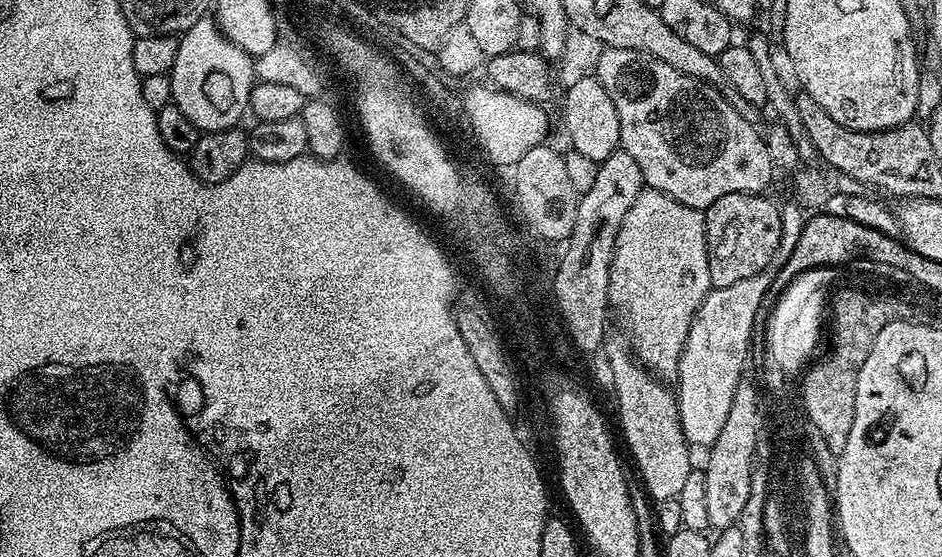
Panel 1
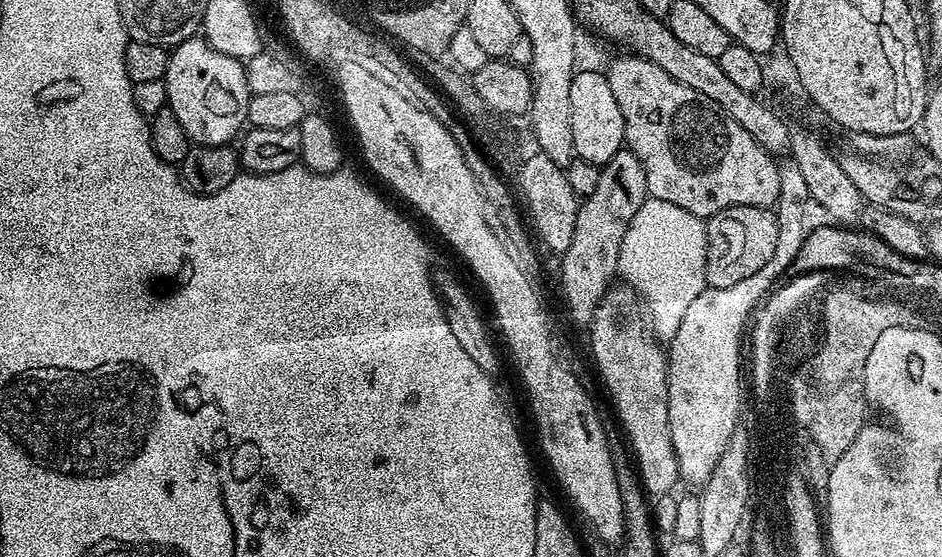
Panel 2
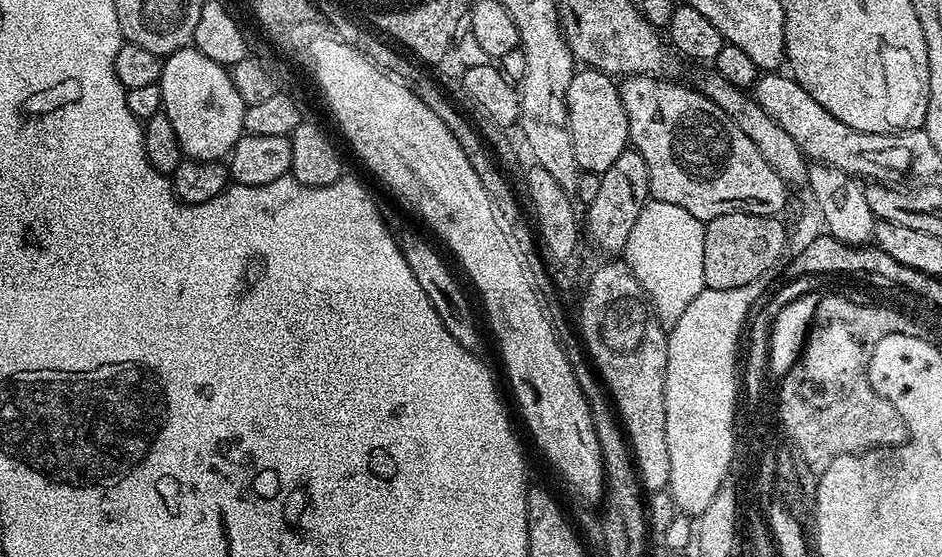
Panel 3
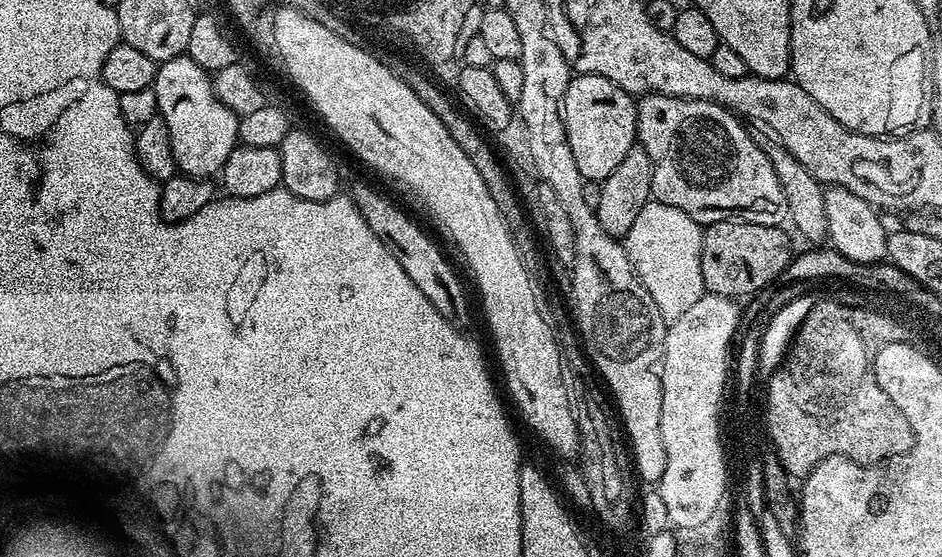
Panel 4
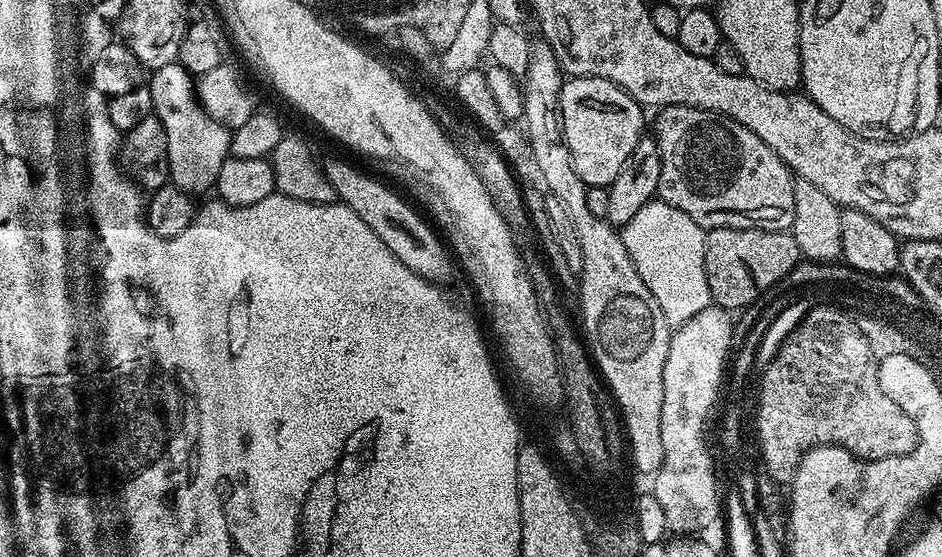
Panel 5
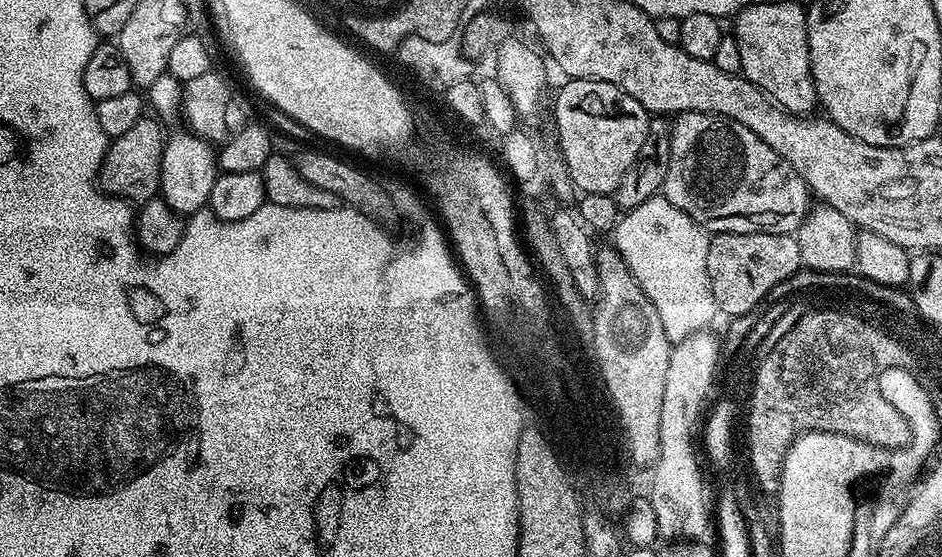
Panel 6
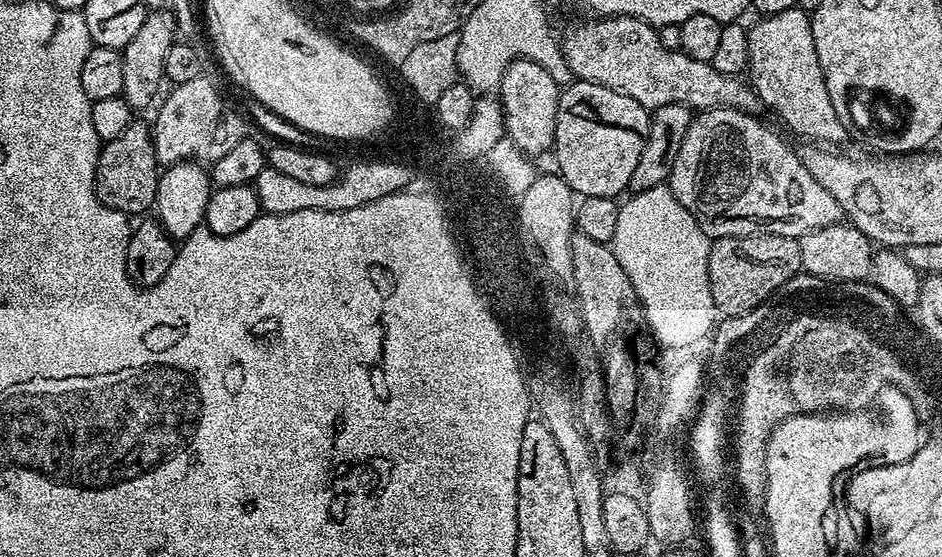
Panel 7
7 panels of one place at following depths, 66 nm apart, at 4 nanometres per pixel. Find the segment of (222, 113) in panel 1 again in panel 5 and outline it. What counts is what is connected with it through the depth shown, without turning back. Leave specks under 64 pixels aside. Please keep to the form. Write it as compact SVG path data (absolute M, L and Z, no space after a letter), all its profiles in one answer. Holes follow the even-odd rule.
M179 62L167 64L161 68L155 69L147 81L146 87L154 98L152 111L160 119L162 126L166 130L166 154L168 155L168 179L178 190L189 194L196 192L211 193L216 186L218 170L222 170L222 162L228 159L232 147L232 133L219 124L203 106L198 99L198 88L194 83L192 73L186 71Z

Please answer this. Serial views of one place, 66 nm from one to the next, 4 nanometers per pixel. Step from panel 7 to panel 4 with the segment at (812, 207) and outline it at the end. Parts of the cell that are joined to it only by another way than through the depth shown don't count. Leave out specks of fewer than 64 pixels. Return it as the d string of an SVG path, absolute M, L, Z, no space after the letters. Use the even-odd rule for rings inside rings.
M661 92L641 95L636 105L636 139L639 147L644 148L646 154L650 154L650 166L652 167L651 199L658 204L674 206L674 210L682 210L682 214L694 218L694 222L701 226L723 220L741 220L742 222L754 222L758 226L781 227L789 219L786 194L782 194L782 186L778 182L778 174L774 174L774 166L770 166L770 158L766 158L764 151L752 141L751 131L747 127L744 129L743 126L745 127L733 113L723 108L721 104L711 104L705 100L687 100L677 96L667 96Z

